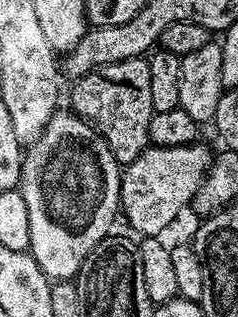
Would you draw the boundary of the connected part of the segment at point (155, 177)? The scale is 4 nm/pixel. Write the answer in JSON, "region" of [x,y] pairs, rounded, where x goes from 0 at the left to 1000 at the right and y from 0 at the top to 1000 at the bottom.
{"region":[[[849,451],[756,464],[618,464],[567,508],[542,511],[504,546],[504,672],[592,744],[647,754],[777,659],[803,656],[815,618],[882,536],[891,486]]]}

